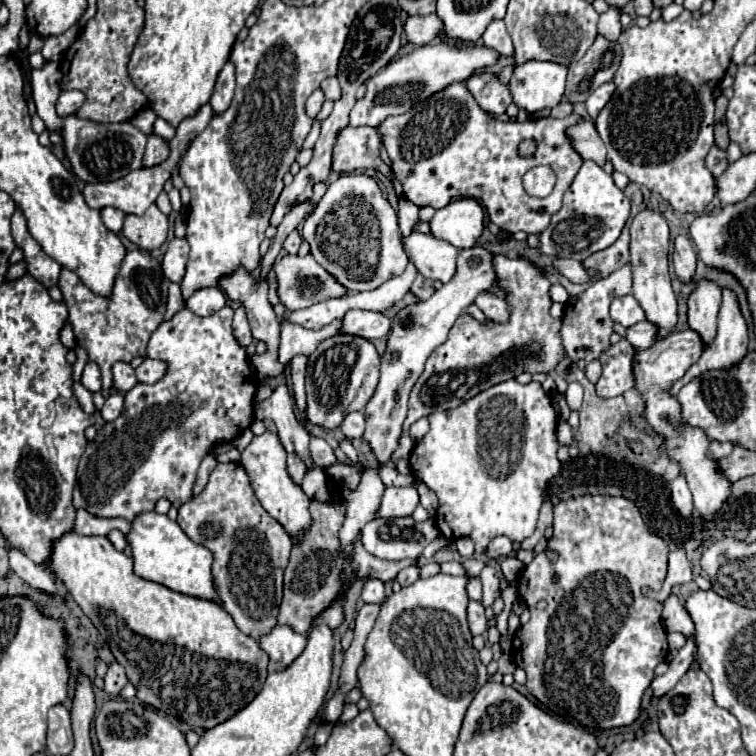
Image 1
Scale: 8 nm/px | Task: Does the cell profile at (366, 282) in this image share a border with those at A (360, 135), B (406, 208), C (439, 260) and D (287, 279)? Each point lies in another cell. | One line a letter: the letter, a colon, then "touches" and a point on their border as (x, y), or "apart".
A: touches (349, 172)
B: touches (398, 225)
C: touches (404, 248)
D: touches (328, 272)

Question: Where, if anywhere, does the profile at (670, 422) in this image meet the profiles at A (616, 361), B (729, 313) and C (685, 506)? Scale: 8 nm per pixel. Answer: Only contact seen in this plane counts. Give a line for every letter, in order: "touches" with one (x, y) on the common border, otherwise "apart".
A: touches (633, 368)
B: touches (684, 374)
C: touches (689, 490)

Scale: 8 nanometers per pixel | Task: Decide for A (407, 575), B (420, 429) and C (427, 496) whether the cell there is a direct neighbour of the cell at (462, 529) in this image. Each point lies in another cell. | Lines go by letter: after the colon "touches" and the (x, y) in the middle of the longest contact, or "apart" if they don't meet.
A: apart
B: touches (425, 433)
C: touches (433, 492)

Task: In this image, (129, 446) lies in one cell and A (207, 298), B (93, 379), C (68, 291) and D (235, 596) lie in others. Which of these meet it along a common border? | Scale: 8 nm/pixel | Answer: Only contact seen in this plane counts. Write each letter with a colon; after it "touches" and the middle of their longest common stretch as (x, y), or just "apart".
A: touches (204, 316)
B: apart
C: touches (149, 338)
D: touches (185, 502)

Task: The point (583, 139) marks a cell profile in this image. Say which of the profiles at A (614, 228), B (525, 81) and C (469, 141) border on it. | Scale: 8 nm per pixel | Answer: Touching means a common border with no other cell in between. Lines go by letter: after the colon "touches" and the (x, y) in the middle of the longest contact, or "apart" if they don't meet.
A: touches (594, 162)
B: apart
C: touches (569, 139)

